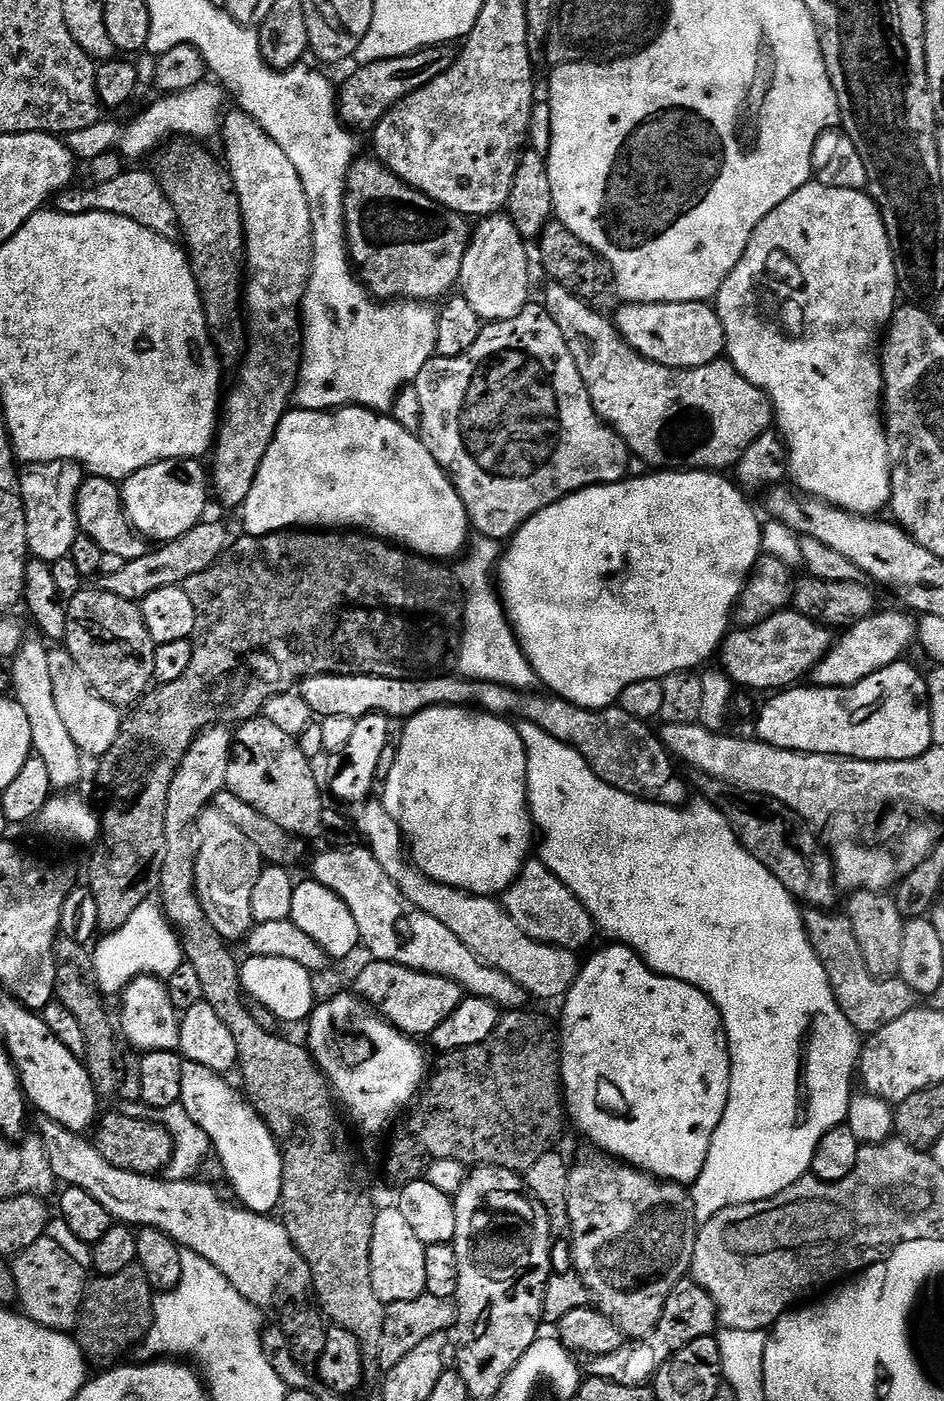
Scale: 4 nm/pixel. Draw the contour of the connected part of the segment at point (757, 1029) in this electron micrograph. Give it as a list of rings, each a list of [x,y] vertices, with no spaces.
[[[525,723],[519,725],[519,730],[524,749],[528,752],[528,806],[535,831],[538,833],[539,860],[582,901],[592,915],[593,925],[599,931],[601,928],[609,936],[609,941],[634,949],[644,959],[644,963],[658,975],[681,980],[702,990],[714,1002],[724,1023],[730,1050],[730,1094],[726,1110],[722,1114],[722,1122],[718,1122],[718,1130],[714,1130],[714,1138],[706,1154],[706,1166],[702,1166],[702,1174],[690,1188],[697,1221],[714,1218],[714,1214],[730,1206],[774,1198],[774,1194],[786,1190],[786,1186],[805,1179],[811,1173],[814,1154],[823,1136],[847,1121],[848,1107],[854,1095],[852,1080],[854,1084],[862,1047],[861,1033],[849,1022],[846,1014],[842,1014],[834,998],[830,978],[804,928],[801,905],[795,896],[788,893],[786,886],[782,886],[782,882],[778,882],[778,878],[774,878],[774,874],[770,874],[770,870],[766,870],[766,866],[758,862],[758,858],[754,858],[741,846],[730,822],[707,800],[696,798],[696,801],[693,799],[687,806],[654,804],[651,800],[640,800],[637,796],[631,796],[602,782],[602,778],[598,778],[592,767],[584,761],[582,754],[578,754],[569,744],[558,742],[558,738],[546,734],[546,730]]]

